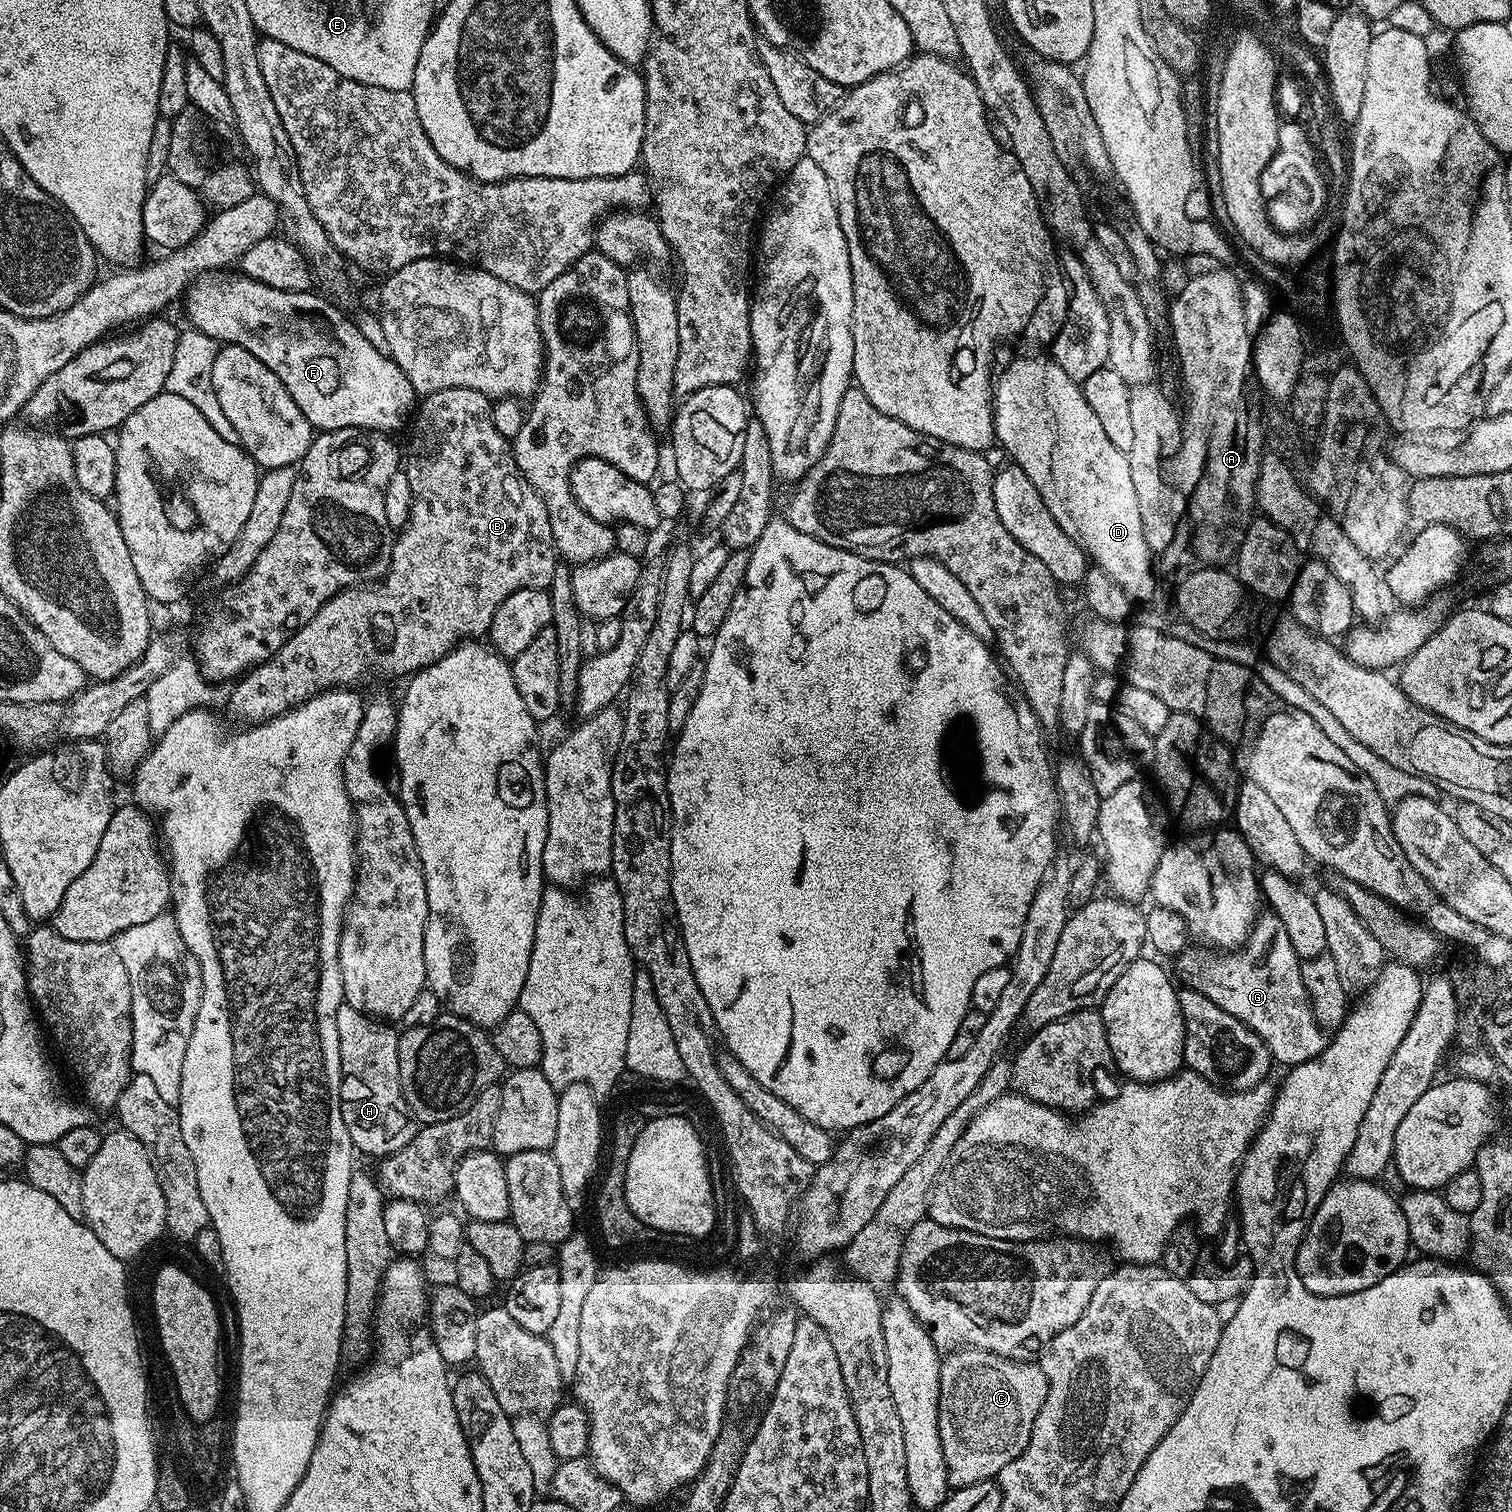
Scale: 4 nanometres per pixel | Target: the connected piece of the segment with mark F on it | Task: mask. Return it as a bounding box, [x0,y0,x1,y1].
[182,270,418,434]

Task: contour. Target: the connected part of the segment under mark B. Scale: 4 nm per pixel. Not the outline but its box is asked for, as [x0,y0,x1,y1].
[230,388,558,725]

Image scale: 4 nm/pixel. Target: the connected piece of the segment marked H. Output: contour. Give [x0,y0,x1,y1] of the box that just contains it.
[336,1003,417,1158]

